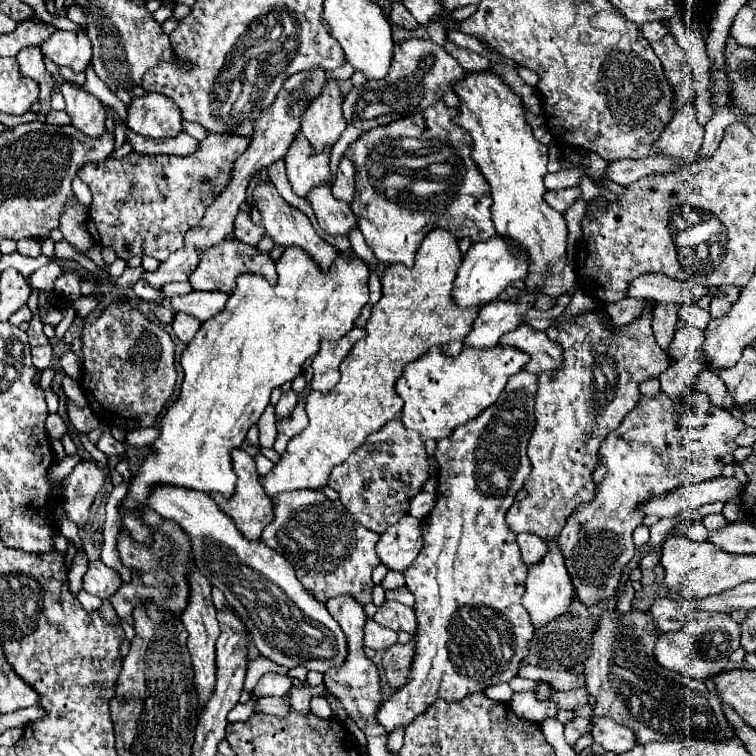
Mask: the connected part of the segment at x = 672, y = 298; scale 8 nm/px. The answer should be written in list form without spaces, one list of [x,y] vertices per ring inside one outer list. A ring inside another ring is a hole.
[[[642,274],[630,282],[626,294],[632,298],[654,300],[654,302],[696,304],[704,294],[708,294],[708,288],[700,284],[674,280],[662,274]]]

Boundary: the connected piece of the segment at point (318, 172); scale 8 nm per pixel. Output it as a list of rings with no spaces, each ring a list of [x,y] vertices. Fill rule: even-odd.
[[[300,134],[292,142],[284,162],[286,162],[286,174],[292,184],[292,190],[300,198],[308,198],[310,190],[316,186],[326,186],[332,180],[330,166],[328,166],[330,152],[316,154],[310,142]]]

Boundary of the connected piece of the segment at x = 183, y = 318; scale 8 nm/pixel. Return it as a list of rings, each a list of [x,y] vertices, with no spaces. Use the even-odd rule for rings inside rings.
[[[178,312],[174,316],[174,322],[172,322],[172,328],[174,328],[174,334],[180,338],[180,342],[188,344],[192,340],[192,336],[200,330],[200,320],[196,320],[194,316],[188,316],[188,314],[182,314]]]

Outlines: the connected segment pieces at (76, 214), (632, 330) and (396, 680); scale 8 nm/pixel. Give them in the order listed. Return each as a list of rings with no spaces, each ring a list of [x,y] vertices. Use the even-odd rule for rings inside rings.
[[[74,198],[62,212],[60,230],[66,242],[70,242],[80,254],[86,254],[86,250],[94,246],[94,240],[90,240],[90,232],[86,232],[84,220],[86,220],[86,208]]]
[[[646,302],[642,314],[626,326],[616,326],[612,318],[604,318],[602,312],[588,310],[558,326],[552,324],[546,330],[546,336],[558,340],[564,348],[564,362],[558,370],[538,374],[534,404],[536,428],[528,444],[532,472],[524,482],[528,498],[514,502],[506,514],[506,522],[516,534],[532,532],[540,538],[558,536],[572,508],[594,498],[596,486],[592,472],[598,464],[600,442],[620,426],[624,416],[640,400],[638,384],[650,376],[658,376],[670,366],[670,358],[654,340],[654,306],[654,302]],[[602,322],[614,330],[608,330]]]
[[[412,634],[410,642],[394,644],[390,650],[386,650],[382,658],[382,666],[392,688],[400,688],[402,684],[406,684],[406,676],[410,676],[410,660],[414,660],[416,642],[418,642],[418,634]]]

